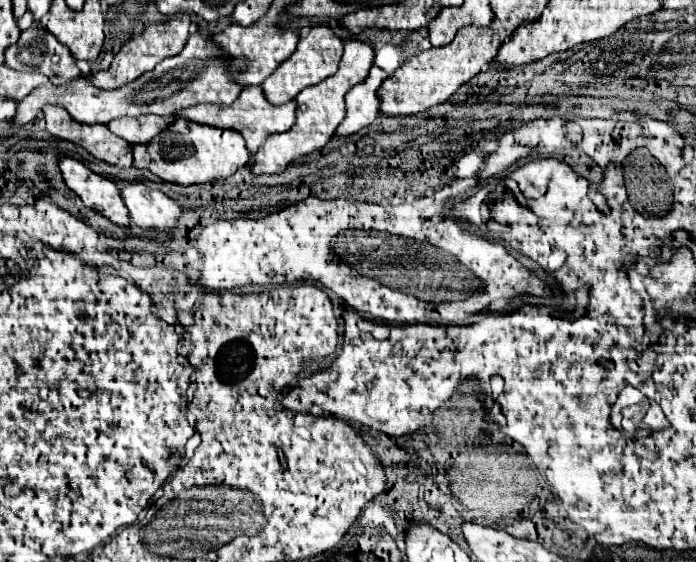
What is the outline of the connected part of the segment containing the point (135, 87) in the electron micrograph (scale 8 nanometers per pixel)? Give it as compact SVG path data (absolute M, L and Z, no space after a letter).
M190 35L186 47L182 53L164 59L154 67L154 71L140 75L134 83L128 83L114 91L98 91L88 79L80 77L76 81L70 81L62 87L54 87L52 83L46 83L38 89L34 89L22 103L16 105L14 125L22 127L34 119L40 117L40 111L44 105L58 105L70 113L70 117L78 123L102 123L108 125L110 121L118 117L138 117L138 115L170 115L174 111L198 105L198 103L224 103L230 105L238 95L242 87L238 83L230 83L230 75L210 61L210 51L206 51L206 35Z

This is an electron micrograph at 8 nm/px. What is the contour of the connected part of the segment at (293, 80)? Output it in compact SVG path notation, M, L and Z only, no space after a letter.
M320 25L320 27L312 27L308 29L308 33L300 35L298 47L292 53L290 59L286 59L276 71L274 75L270 75L264 83L262 83L262 91L264 97L274 103L274 105L284 105L288 101L292 101L304 87L316 85L320 81L324 81L326 77L334 75L338 71L338 63L342 59L342 41L332 33L330 27Z

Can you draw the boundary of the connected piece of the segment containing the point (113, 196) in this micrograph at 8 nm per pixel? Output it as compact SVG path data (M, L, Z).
M70 157L60 159L60 169L66 185L82 199L88 209L94 209L96 213L104 215L114 225L130 227L130 215L122 201L120 189L112 181L92 173L80 161Z

